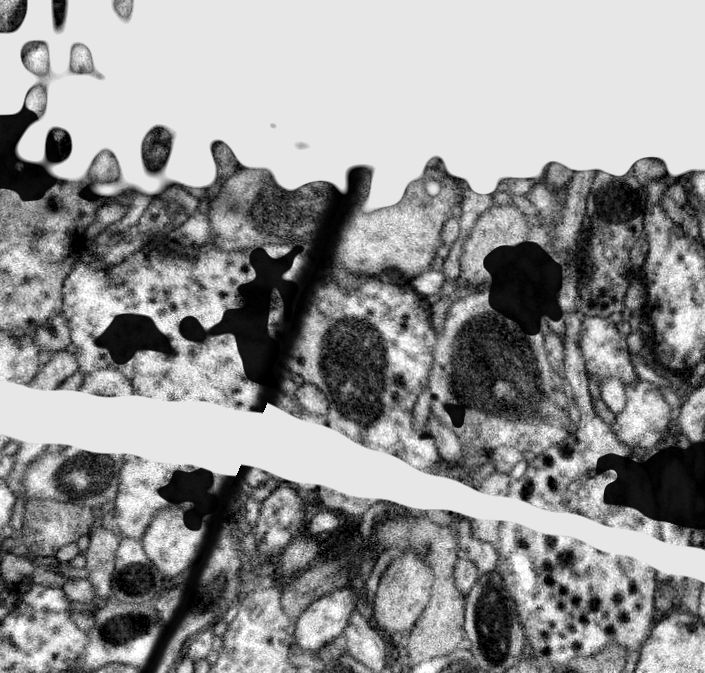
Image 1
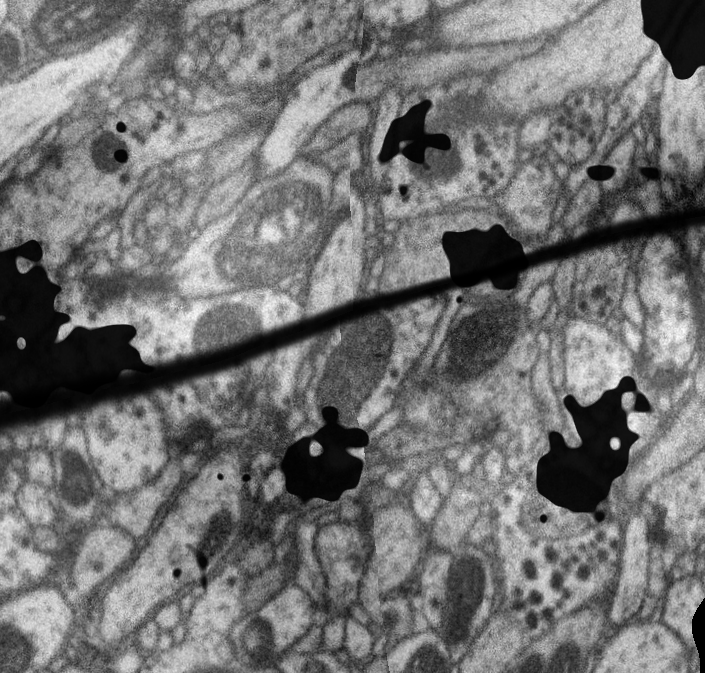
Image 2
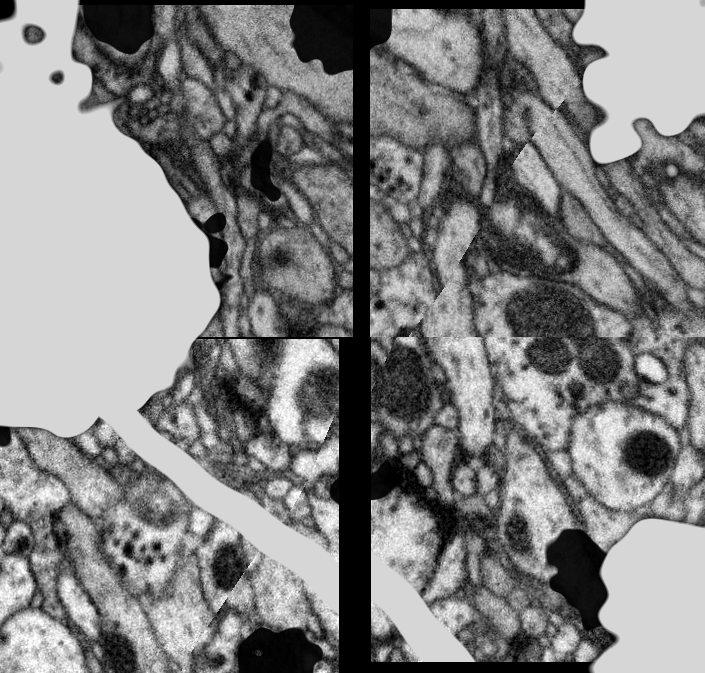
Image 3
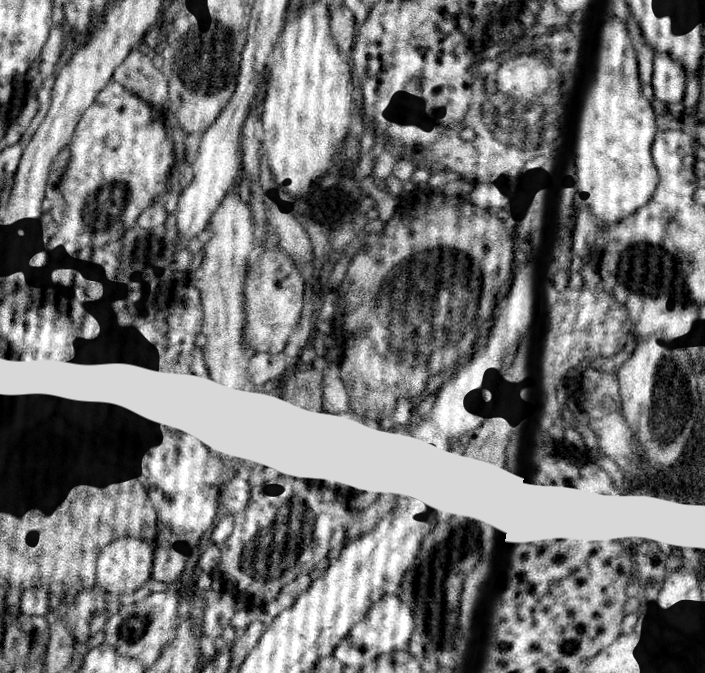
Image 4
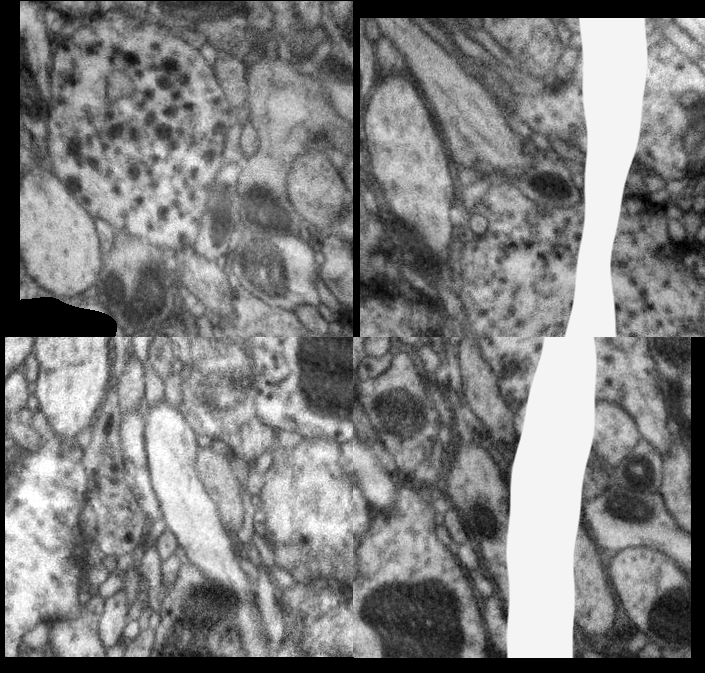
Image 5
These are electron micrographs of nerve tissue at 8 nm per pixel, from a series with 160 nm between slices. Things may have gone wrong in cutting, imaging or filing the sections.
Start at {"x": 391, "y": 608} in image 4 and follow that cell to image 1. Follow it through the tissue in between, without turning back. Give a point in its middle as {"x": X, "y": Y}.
{"x": 324, "y": 620}

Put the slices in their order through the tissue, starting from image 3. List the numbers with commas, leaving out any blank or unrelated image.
3, 2, 1, 5, 4

